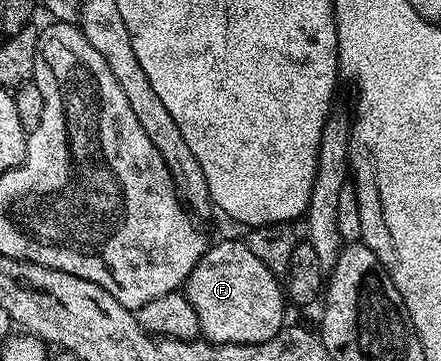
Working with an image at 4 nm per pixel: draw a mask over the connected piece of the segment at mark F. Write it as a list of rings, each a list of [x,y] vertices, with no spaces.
[[[242,240],[214,242],[187,276],[185,292],[197,311],[200,334],[213,345],[265,343],[285,328],[284,286]]]

